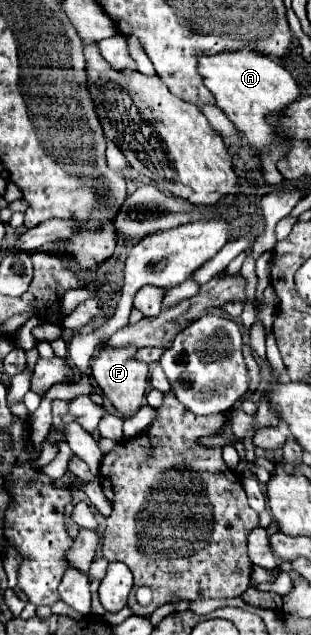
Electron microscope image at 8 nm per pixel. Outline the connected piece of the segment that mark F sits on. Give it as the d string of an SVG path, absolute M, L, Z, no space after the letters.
M102 344L96 352L96 356L92 358L92 364L90 364L92 378L96 380L96 384L104 392L104 396L112 402L114 410L122 418L134 416L140 410L140 406L144 404L146 386L148 386L148 378L150 378L150 368L136 360L136 350L138 350L138 346L114 348L110 344Z

